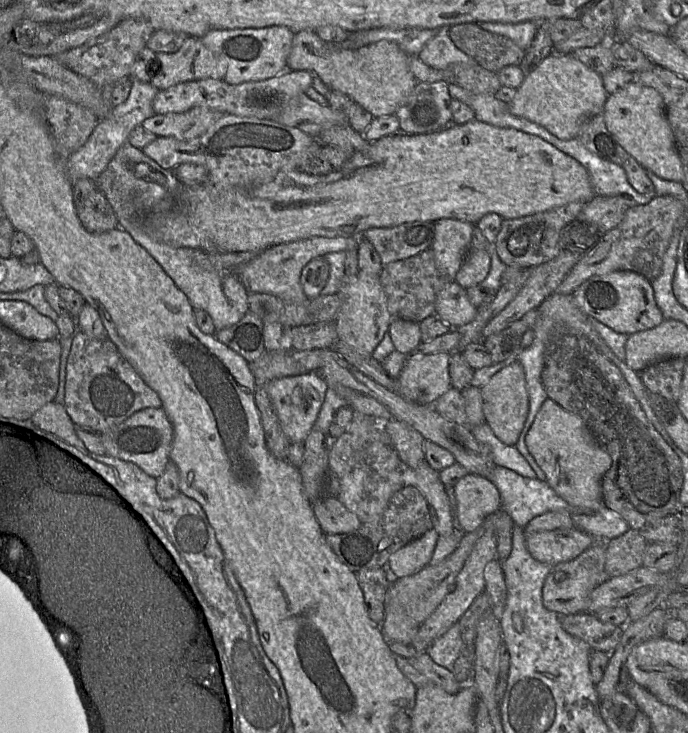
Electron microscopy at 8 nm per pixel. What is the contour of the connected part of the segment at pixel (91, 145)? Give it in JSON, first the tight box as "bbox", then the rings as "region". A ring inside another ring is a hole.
{"bbox":[66,78,159,184],"region":[[[135,78],[131,79],[131,83],[132,87],[127,100],[121,105],[113,107],[110,114],[97,123],[87,142],[69,157],[66,174],[73,184],[82,178],[96,181],[107,168],[119,147],[125,142],[129,142],[131,131],[136,126],[142,125],[144,120],[156,114],[153,109],[153,101],[159,90],[151,82],[145,83]]]}

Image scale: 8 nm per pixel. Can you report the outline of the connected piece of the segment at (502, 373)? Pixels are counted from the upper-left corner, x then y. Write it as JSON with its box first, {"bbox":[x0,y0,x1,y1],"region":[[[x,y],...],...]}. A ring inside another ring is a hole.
{"bbox":[480,360,529,446],"region":[[[517,360],[510,362],[480,388],[485,423],[503,443],[515,446],[529,411],[529,397],[522,364]]]}

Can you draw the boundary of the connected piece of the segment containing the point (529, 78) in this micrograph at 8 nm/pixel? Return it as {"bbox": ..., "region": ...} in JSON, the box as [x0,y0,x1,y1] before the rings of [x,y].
{"bbox":[508,54,608,140],"region":[[[551,54],[526,73],[514,98],[508,103],[510,113],[544,127],[561,140],[571,140],[577,137],[581,125],[587,119],[604,111],[608,93],[604,88],[601,75],[570,54]]]}

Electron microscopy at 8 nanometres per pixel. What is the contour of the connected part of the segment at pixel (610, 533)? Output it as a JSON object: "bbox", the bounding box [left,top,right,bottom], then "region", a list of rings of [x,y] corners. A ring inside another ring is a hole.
{"bbox":[572,506,629,542],"region":[[[602,506],[590,513],[572,514],[575,527],[592,535],[600,542],[618,538],[629,528],[629,524],[616,512]]]}

